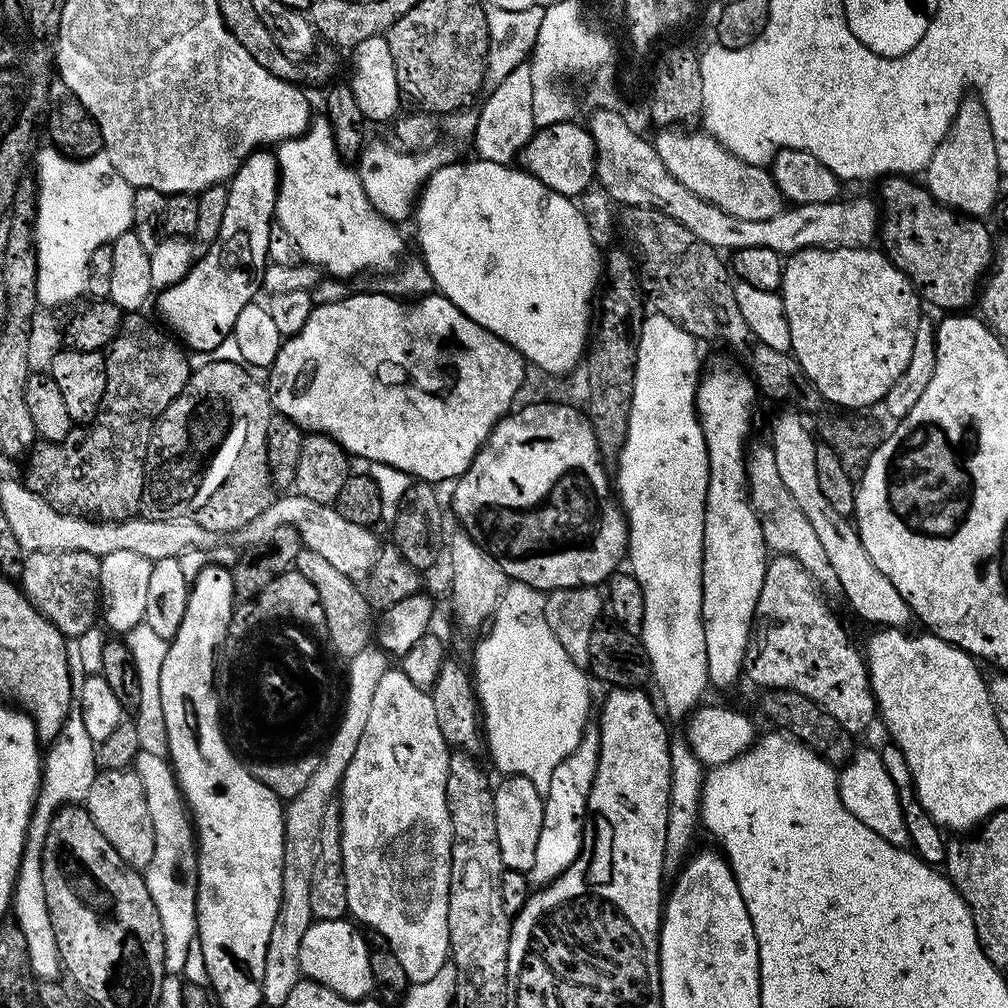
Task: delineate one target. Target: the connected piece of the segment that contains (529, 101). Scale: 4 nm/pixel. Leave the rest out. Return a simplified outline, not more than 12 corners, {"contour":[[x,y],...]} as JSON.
{"contour":[[528,61],[475,115],[477,157],[511,163],[536,131]]}

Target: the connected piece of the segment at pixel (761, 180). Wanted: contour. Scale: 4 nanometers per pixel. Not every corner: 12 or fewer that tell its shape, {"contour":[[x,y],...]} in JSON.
{"contour":[[703,130],[654,136],[662,166],[734,218],[786,201],[767,167]]}

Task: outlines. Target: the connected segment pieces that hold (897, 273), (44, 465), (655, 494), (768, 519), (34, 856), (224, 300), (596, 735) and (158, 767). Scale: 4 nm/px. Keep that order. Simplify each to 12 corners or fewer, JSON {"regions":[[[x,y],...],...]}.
{"regions":[[[872,246],[803,248],[778,289],[821,401],[879,405],[921,297]],[[142,315],[106,348],[92,422],[27,453],[54,510],[131,520],[189,353]],[[642,322],[614,488],[644,652],[683,721],[709,687],[697,337]],[[771,443],[746,452],[748,498],[764,541],[839,593],[824,547]],[[71,709],[47,747],[16,876],[42,880],[54,814],[87,801],[96,742]],[[275,151],[227,185],[218,238],[159,289],[193,353],[227,341],[257,299],[280,189]],[[600,733],[552,772],[529,885],[544,887],[584,847]],[[152,768],[154,858],[142,875],[162,918],[164,971],[197,937],[195,873],[182,796]]]}

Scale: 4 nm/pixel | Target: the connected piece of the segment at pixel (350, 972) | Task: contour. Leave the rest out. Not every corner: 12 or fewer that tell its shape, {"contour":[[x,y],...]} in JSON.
{"contour":[[351,919],[318,920],[301,973],[347,1000],[373,995],[370,952]]}

